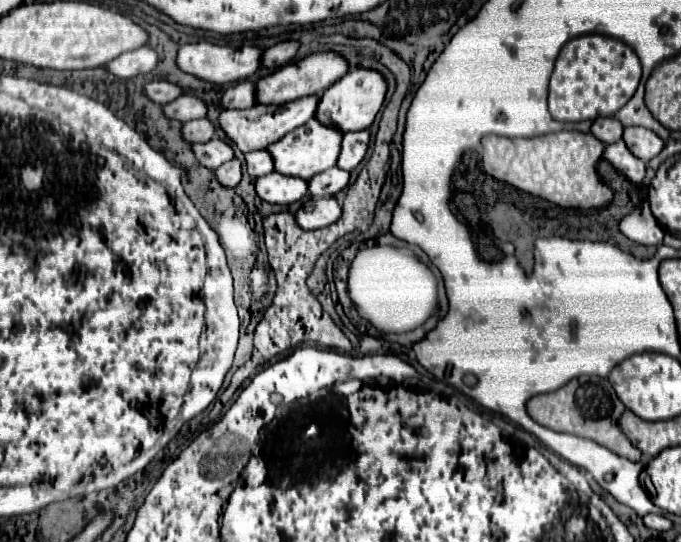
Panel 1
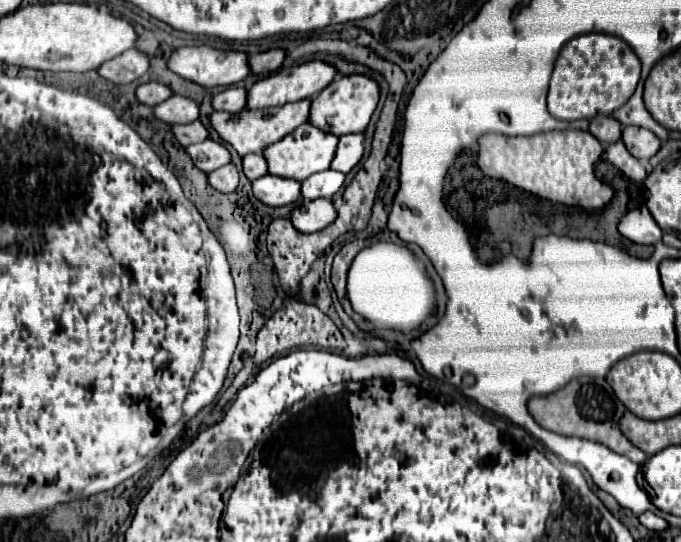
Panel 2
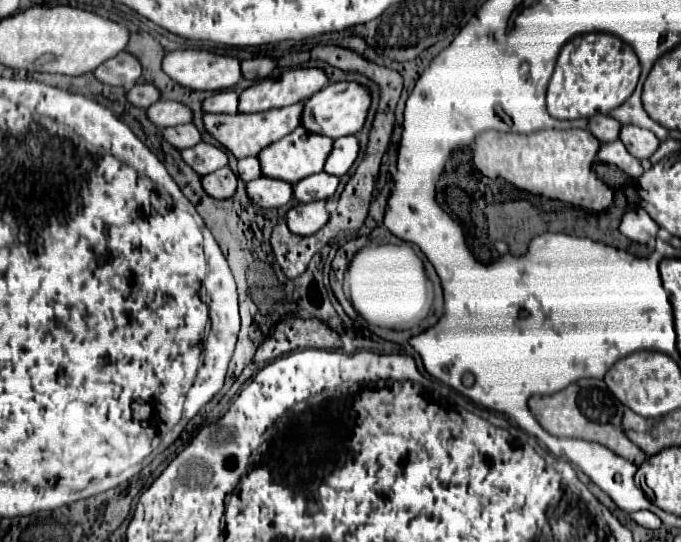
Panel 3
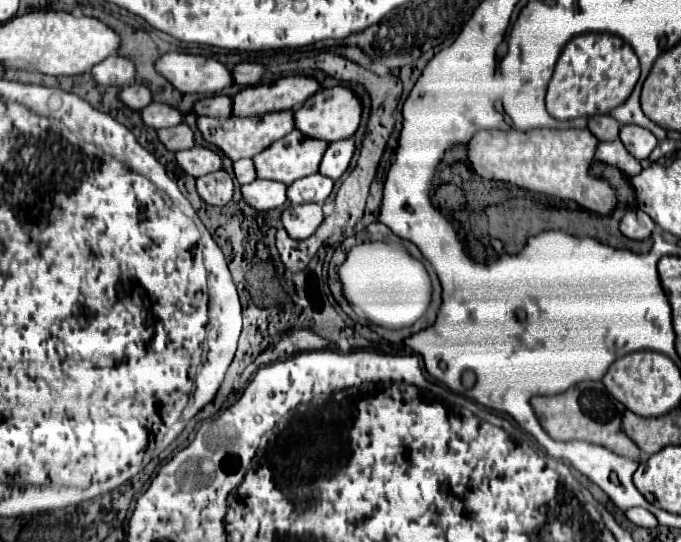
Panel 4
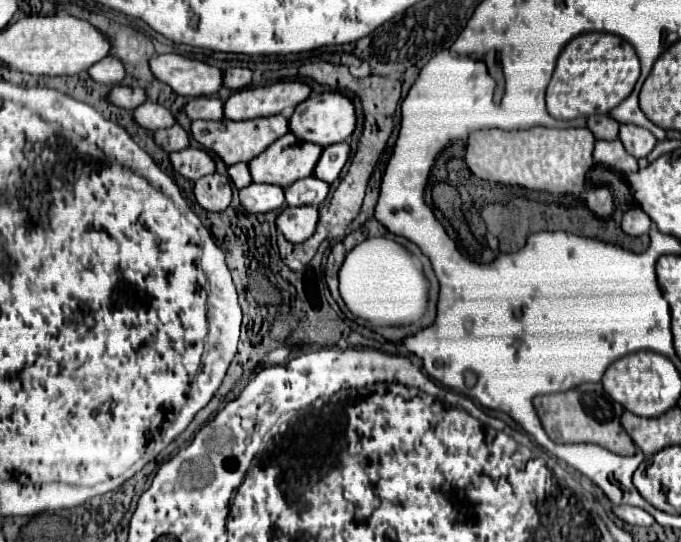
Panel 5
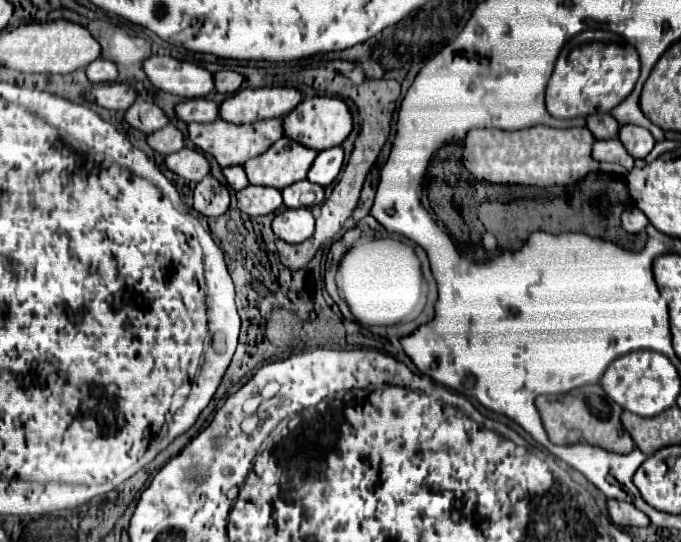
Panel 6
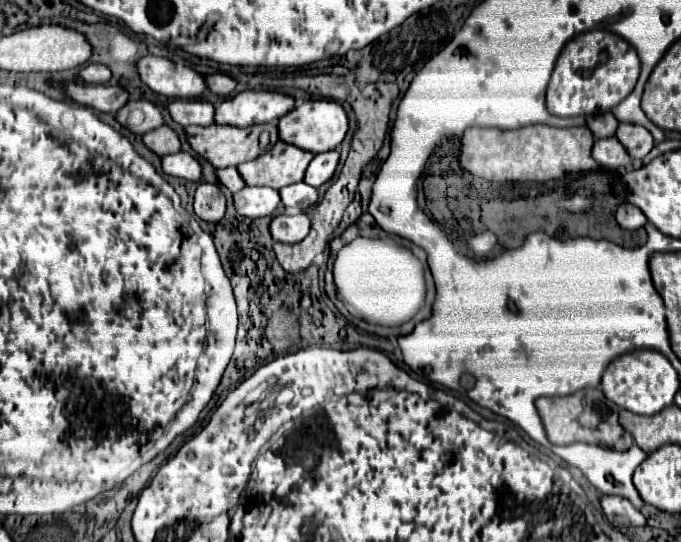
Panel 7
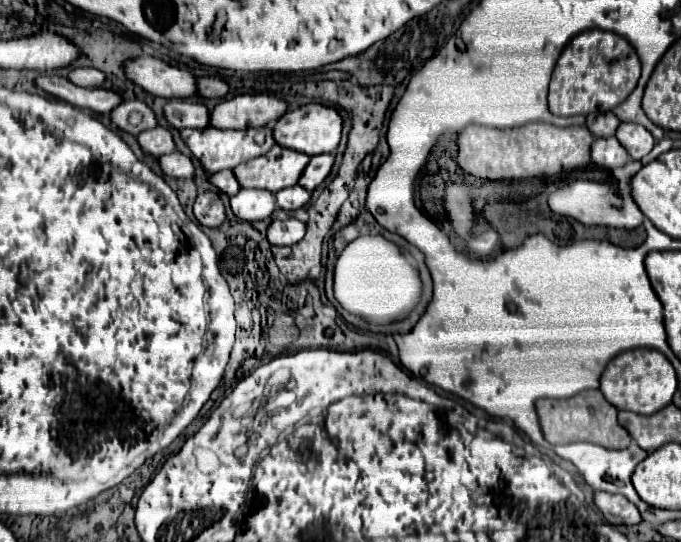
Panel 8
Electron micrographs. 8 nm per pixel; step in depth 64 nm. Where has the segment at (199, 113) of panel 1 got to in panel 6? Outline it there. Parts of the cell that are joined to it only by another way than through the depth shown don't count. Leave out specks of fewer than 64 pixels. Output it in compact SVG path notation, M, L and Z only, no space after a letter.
M136 100L126 112L124 112L124 120L144 132L144 134L150 134L150 132L156 132L160 128L164 128L168 124L168 118L166 114L152 102L144 102L144 100Z

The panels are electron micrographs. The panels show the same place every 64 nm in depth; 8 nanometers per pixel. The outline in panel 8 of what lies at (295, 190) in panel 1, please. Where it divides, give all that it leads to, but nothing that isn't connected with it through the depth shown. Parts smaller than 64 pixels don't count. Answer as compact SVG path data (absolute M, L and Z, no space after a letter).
M242 188L238 194L230 198L230 208L236 214L236 218L246 222L258 222L274 212L276 202L274 202L274 194L270 194L268 190Z

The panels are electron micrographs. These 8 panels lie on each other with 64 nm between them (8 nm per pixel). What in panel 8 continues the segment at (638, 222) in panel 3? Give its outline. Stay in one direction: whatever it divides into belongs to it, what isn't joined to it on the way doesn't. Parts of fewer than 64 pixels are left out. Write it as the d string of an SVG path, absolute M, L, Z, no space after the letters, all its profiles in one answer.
M628 162L626 166L612 170L612 186L604 186L598 182L590 182L590 180L576 180L574 184L556 190L554 194L550 194L548 204L554 212L570 216L586 226L608 226L608 228L636 228L642 224L644 214L640 212L638 204L634 202L632 194L630 194L630 180L632 176L642 168L640 162Z

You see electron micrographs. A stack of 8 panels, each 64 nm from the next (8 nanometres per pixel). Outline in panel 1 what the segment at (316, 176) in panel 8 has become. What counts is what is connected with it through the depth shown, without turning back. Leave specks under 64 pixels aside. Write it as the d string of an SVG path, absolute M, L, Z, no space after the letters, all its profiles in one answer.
M368 130L344 134L344 138L342 138L342 150L340 150L336 166L340 166L346 172L354 170L362 162L364 154L368 150L368 140L370 140Z

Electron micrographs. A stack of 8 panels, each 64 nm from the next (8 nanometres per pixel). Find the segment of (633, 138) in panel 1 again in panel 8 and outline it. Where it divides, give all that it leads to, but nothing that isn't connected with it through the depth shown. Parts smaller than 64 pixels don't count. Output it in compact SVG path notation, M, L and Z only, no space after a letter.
M632 122L620 124L616 130L616 138L628 150L632 160L642 160L654 148L654 142L656 142L644 126L632 124Z

